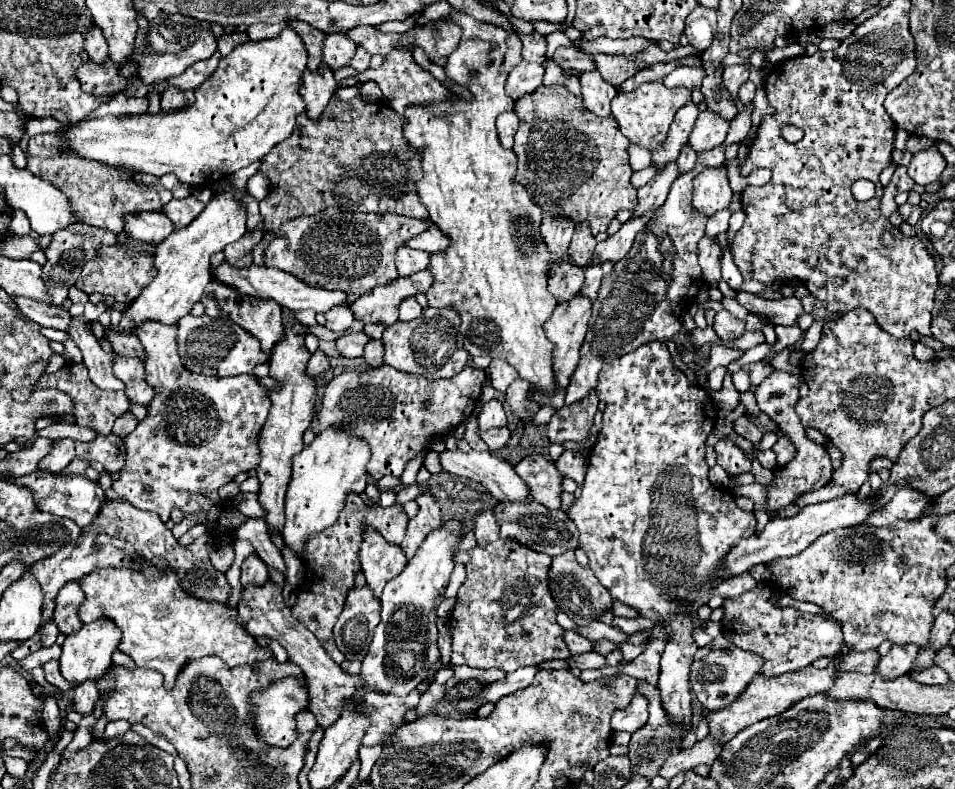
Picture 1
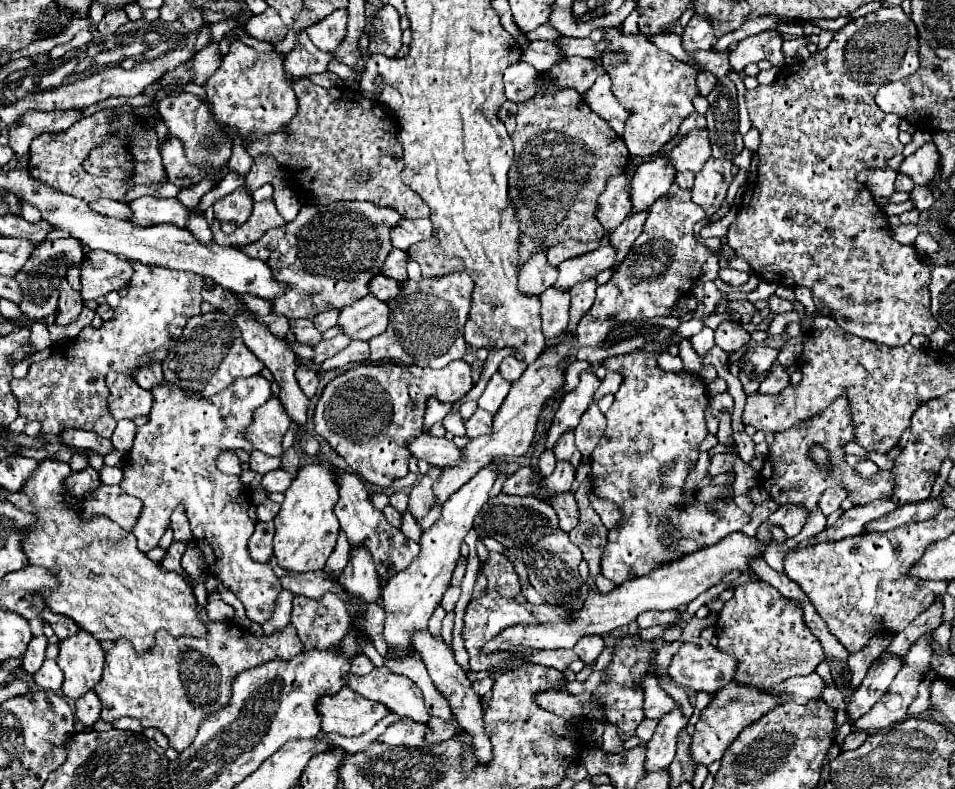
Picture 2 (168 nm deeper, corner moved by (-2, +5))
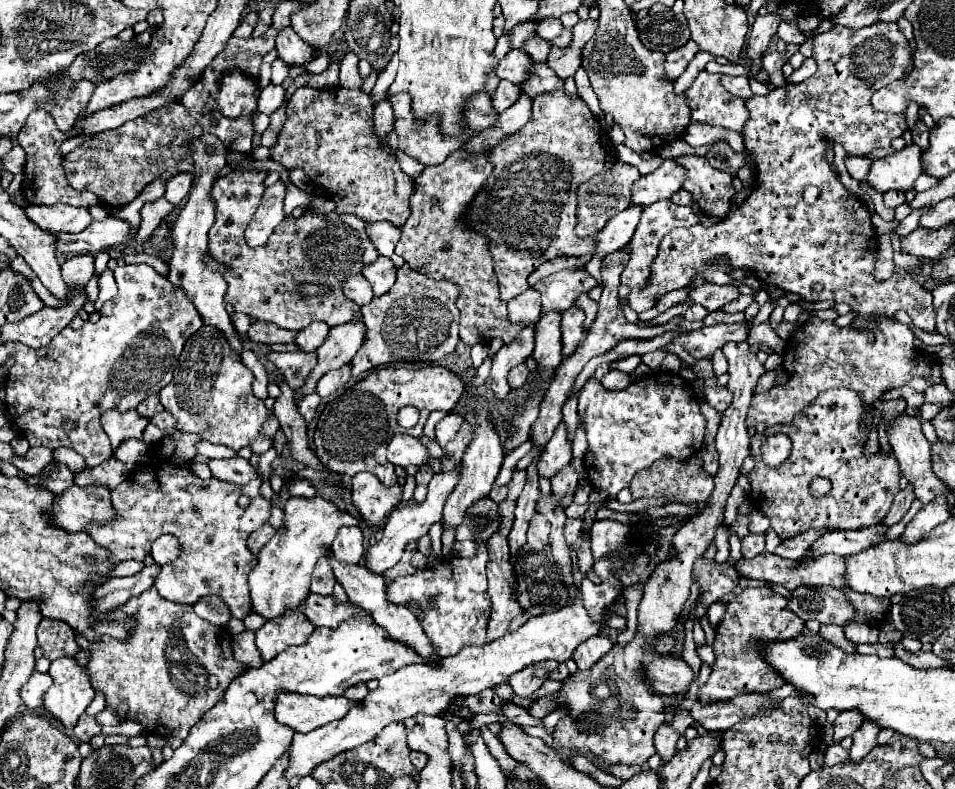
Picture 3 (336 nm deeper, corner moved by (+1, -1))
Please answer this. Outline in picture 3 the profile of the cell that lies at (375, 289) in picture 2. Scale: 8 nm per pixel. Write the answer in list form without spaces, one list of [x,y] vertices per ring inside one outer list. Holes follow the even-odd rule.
[[[360,275],[360,277],[348,277],[348,281],[344,283],[344,295],[348,299],[356,301],[358,305],[368,305],[372,301],[372,297],[374,297],[372,287],[364,279],[364,275]]]

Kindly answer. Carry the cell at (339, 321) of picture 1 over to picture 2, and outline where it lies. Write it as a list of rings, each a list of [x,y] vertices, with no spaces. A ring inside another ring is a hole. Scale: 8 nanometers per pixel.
[[[331,309],[331,311],[323,311],[323,313],[315,315],[313,325],[323,333],[323,331],[327,331],[327,329],[331,329],[331,327],[337,325],[337,317],[339,317],[339,311],[335,311],[335,309]]]

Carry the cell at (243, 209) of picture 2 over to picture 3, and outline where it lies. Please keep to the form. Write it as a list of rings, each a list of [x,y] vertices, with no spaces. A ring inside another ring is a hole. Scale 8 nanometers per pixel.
[[[254,171],[228,173],[228,175],[220,177],[220,181],[216,181],[216,189],[212,191],[212,197],[216,197],[216,223],[212,225],[212,229],[208,233],[208,251],[220,263],[224,263],[232,269],[232,273],[224,275],[224,279],[228,283],[226,301],[230,305],[234,305],[236,311],[246,313],[246,315],[254,317],[256,321],[276,323],[278,327],[294,329],[294,331],[304,329],[312,321],[324,321],[332,327],[352,321],[352,317],[358,313],[360,307],[344,295],[342,287],[350,275],[360,275],[364,267],[372,265],[378,259],[378,251],[372,245],[372,239],[366,231],[368,221],[364,221],[362,217],[356,217],[356,215],[340,215],[336,211],[324,213],[324,215],[306,211],[300,219],[286,217],[280,223],[280,229],[276,229],[276,233],[270,237],[270,241],[266,245],[248,247],[246,239],[244,239],[244,232],[260,204],[265,191],[266,177],[268,177],[268,173],[254,173]],[[304,283],[326,285],[330,291],[324,295],[318,295],[318,297],[302,297],[298,293],[298,287]]]

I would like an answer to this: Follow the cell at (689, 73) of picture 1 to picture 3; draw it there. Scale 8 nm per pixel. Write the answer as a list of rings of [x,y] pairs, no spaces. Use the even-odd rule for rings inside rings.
[[[702,71],[688,93],[688,105],[692,109],[692,121],[718,125],[724,129],[740,131],[748,119],[744,99],[728,93],[720,85],[720,75]]]

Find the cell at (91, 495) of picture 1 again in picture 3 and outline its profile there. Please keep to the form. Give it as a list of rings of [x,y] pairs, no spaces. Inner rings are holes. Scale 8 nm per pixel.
[[[58,465],[52,473],[50,473],[50,477],[46,477],[46,479],[42,479],[40,481],[40,485],[44,485],[46,489],[50,489],[52,493],[62,493],[67,488],[75,485],[74,483],[75,474],[72,473],[66,465]]]

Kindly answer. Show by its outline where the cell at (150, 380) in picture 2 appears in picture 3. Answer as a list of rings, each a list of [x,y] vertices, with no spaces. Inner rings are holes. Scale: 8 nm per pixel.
[[[158,393],[148,395],[148,397],[138,405],[138,413],[140,413],[140,415],[144,415],[144,417],[152,417],[154,413],[158,413],[158,411],[162,411],[162,409],[164,409],[164,407],[160,405]]]

